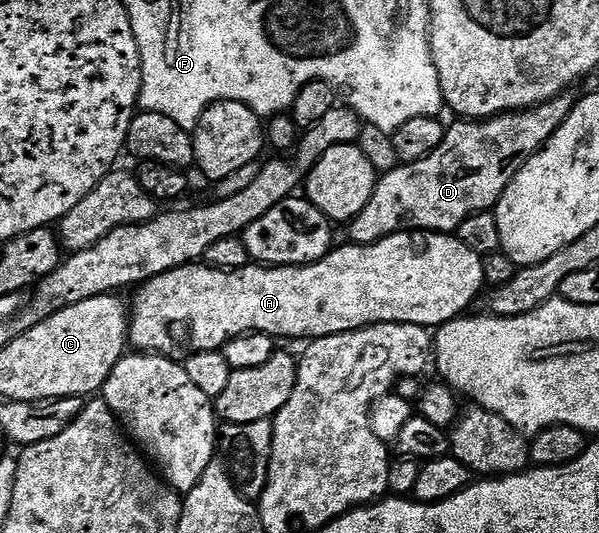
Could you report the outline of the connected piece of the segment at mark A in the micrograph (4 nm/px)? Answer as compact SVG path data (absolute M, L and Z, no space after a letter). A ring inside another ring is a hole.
M403 231L393 233L391 237L385 237L375 241L372 245L356 245L353 243L339 244L331 248L330 254L320 259L315 265L260 265L248 263L243 269L214 269L205 263L191 263L182 265L167 273L161 273L144 281L137 286L138 294L134 297L134 305L129 306L128 316L130 318L129 344L135 350L144 353L158 353L162 357L171 359L185 359L192 353L212 353L221 350L222 346L232 337L242 337L246 333L267 333L269 337L281 339L281 337L306 337L317 339L320 337L331 337L341 333L354 333L357 329L368 329L371 325L425 325L437 327L447 325L449 321L457 321L459 317L467 312L466 309L478 297L478 292L484 289L486 270L483 258L474 253L469 247L458 240L457 236L444 233L432 233L429 231Z

